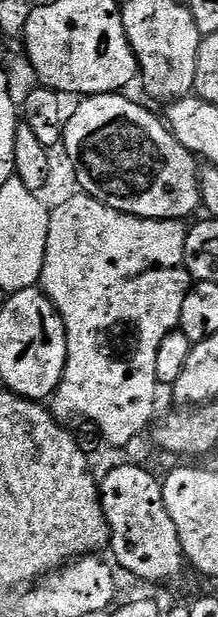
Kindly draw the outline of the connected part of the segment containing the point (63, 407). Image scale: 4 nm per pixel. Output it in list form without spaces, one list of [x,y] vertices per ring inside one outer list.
[[[77,193],[71,199],[66,199],[57,208],[56,206],[50,212],[50,224],[48,225],[48,249],[44,253],[44,269],[42,270],[42,278],[40,280],[41,291],[51,299],[52,305],[59,311],[60,317],[64,321],[64,329],[66,330],[66,336],[68,337],[68,357],[66,358],[66,364],[64,365],[64,373],[62,374],[62,380],[58,386],[56,394],[53,396],[52,414],[55,419],[59,421],[66,421],[69,415],[75,415],[78,419],[87,419],[90,423],[95,423],[98,426],[98,431],[111,443],[114,447],[126,447],[142,430],[151,426],[150,418],[154,415],[154,398],[158,395],[160,390],[160,384],[156,377],[156,352],[160,350],[160,345],[164,341],[164,337],[168,337],[168,333],[179,330],[178,322],[180,321],[180,309],[184,309],[184,297],[190,292],[192,286],[192,280],[190,274],[186,272],[186,262],[184,261],[184,241],[186,240],[186,233],[188,230],[187,224],[181,219],[141,219],[135,215],[129,215],[128,213],[120,213],[116,209],[112,209],[108,205],[104,205],[100,201],[96,201],[91,195],[85,193]]]

